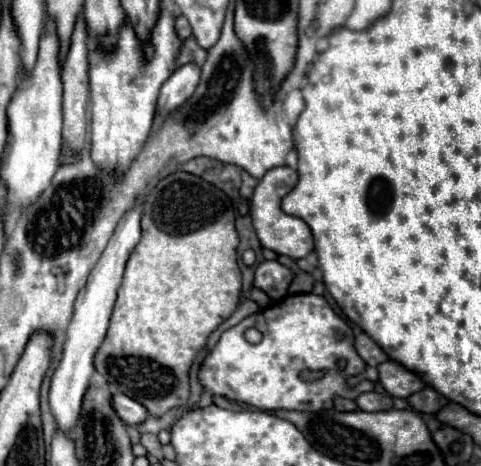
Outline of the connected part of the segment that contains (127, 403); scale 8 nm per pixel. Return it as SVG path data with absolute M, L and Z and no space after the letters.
M114 394L112 398L112 404L118 412L118 416L128 424L128 426L134 426L134 424L140 424L148 418L148 412L142 404L138 404L136 400L132 400L130 396L126 394Z

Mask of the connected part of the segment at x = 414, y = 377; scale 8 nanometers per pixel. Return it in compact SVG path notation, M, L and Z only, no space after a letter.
M394 360L380 364L378 372L380 372L380 384L386 388L386 392L398 398L408 398L426 386L418 374L402 368L402 364Z

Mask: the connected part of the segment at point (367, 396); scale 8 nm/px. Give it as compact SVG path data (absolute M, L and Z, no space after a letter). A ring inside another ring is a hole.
M364 392L356 398L356 404L364 412L376 412L376 410L390 410L392 408L392 398L388 394L378 394L378 392Z

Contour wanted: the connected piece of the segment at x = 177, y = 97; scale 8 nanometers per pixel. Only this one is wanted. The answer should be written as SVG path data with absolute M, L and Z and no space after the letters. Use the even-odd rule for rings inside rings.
M186 64L176 68L160 90L156 114L172 112L174 108L180 108L194 94L198 80L200 80L200 68L196 64Z

